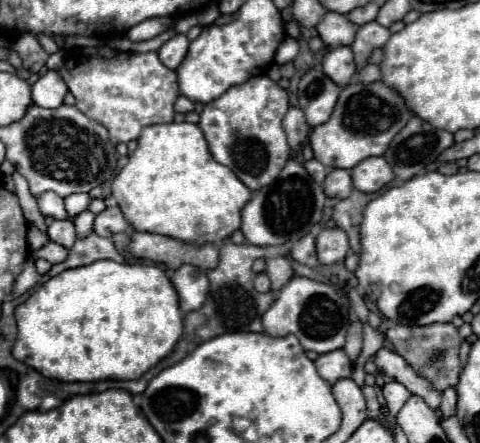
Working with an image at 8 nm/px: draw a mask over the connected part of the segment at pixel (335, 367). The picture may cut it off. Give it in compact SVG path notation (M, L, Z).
M341 349L319 355L315 365L319 375L329 383L335 383L337 379L343 379L343 377L351 377L351 361Z

